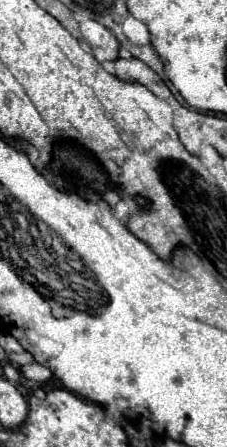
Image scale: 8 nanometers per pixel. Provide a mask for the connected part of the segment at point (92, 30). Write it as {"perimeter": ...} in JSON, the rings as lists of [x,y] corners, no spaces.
{"perimeter":[[[82,21],[80,23],[80,33],[82,39],[90,45],[92,55],[102,63],[102,61],[116,61],[120,53],[120,41],[114,37],[110,29],[100,25],[98,21]]]}

